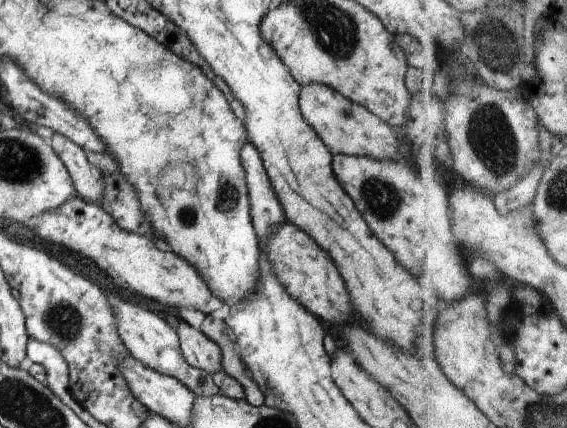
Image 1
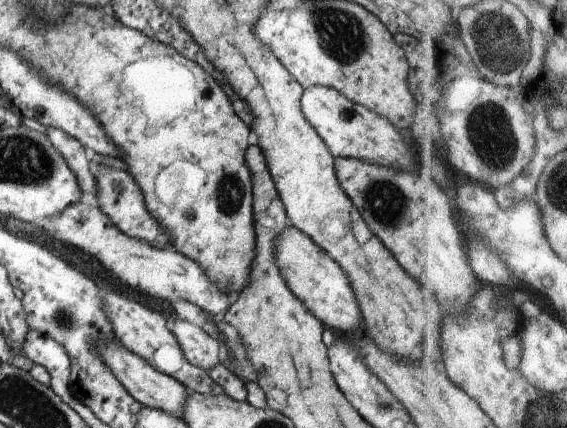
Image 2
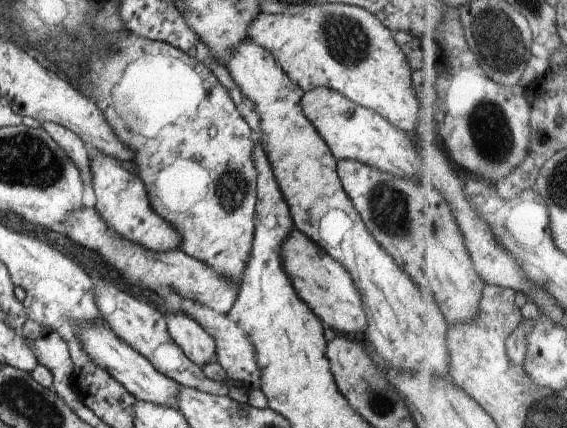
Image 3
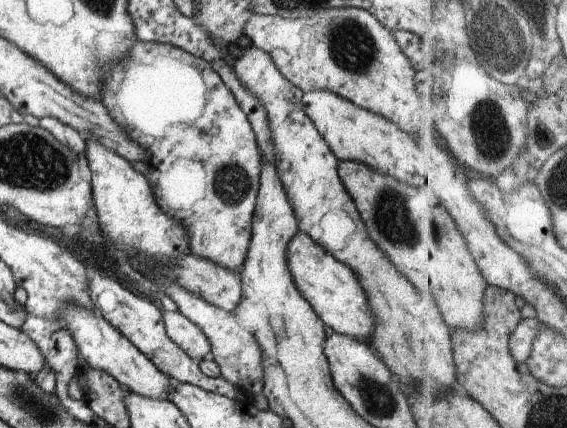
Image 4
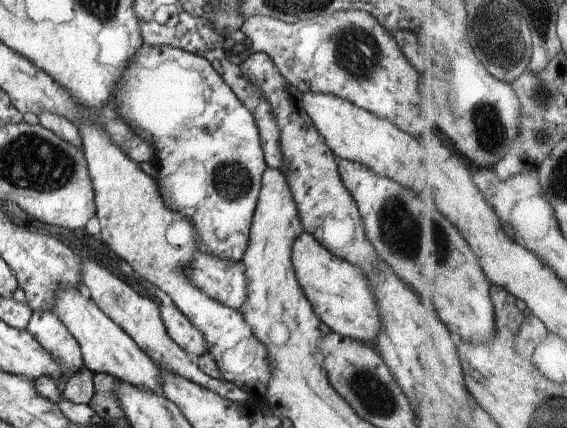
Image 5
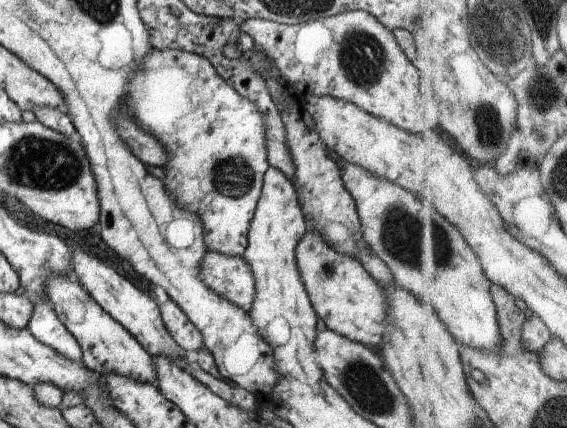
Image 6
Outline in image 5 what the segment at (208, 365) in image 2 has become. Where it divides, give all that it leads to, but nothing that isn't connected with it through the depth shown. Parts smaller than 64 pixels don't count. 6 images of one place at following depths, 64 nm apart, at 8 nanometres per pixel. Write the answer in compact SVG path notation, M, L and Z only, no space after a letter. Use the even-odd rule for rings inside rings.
M160 303L159 312L168 336L177 346L186 353L198 356L208 352L204 336L175 305L166 306Z

